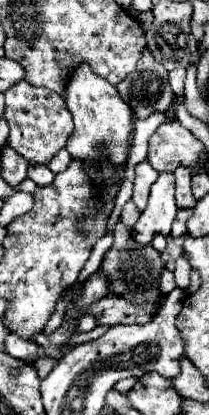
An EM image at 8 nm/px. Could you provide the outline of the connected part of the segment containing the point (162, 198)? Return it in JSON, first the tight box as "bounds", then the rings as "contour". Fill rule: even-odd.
{"bounds":[133,173,177,245],"contour":[[[161,173],[151,187],[147,209],[141,213],[139,221],[133,225],[133,239],[139,245],[149,245],[157,233],[167,237],[171,231],[175,213],[177,213],[175,177],[173,173]]]}

